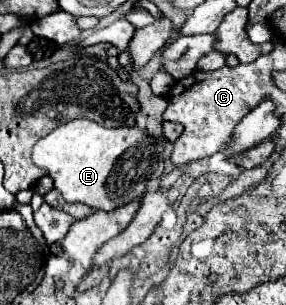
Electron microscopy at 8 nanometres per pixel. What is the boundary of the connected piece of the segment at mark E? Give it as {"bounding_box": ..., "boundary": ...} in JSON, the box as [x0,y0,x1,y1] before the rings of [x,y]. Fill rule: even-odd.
{"bounding_box":[33,120,165,212],"boundary":[[[71,120],[49,132],[35,144],[33,162],[49,172],[67,202],[83,202],[105,212],[141,198],[147,182],[161,178],[165,170],[161,140],[145,134],[137,124],[105,128],[91,120]]]}

